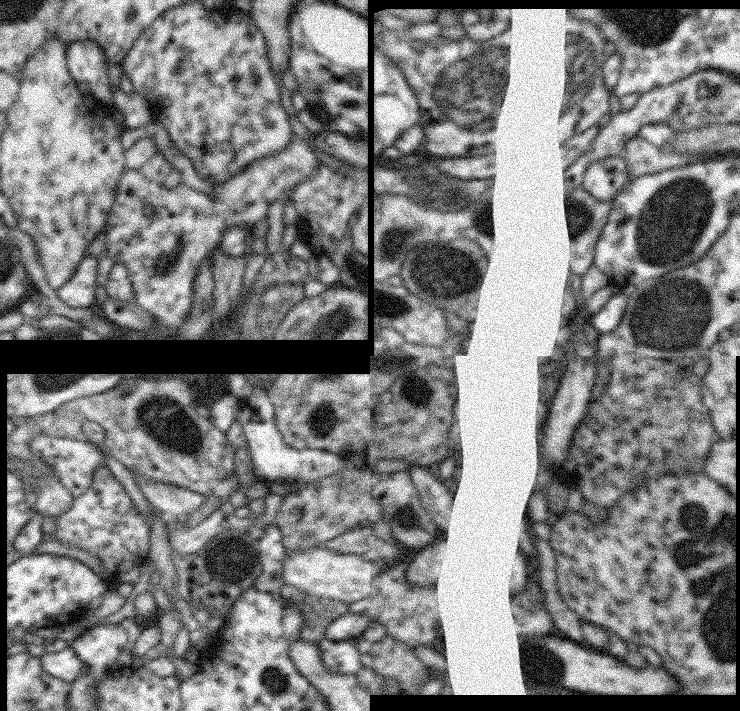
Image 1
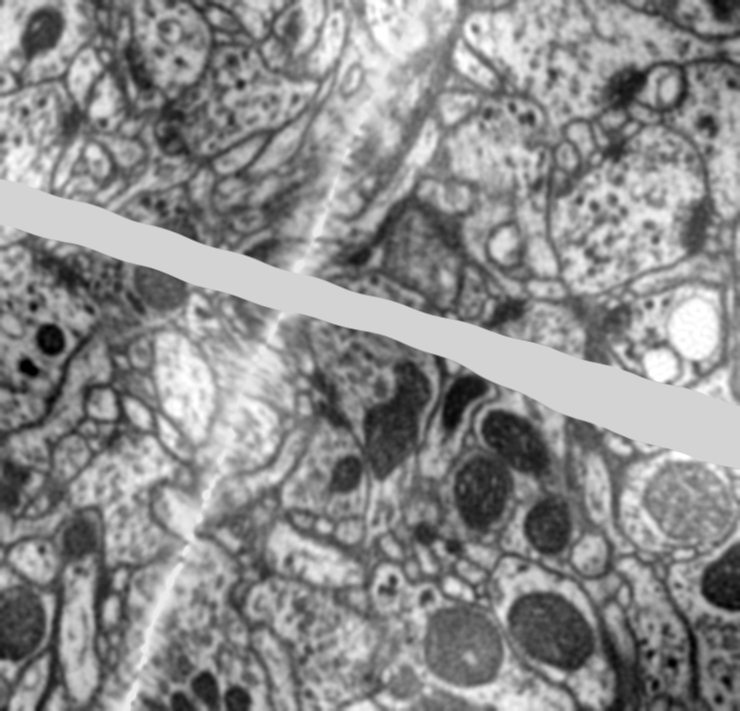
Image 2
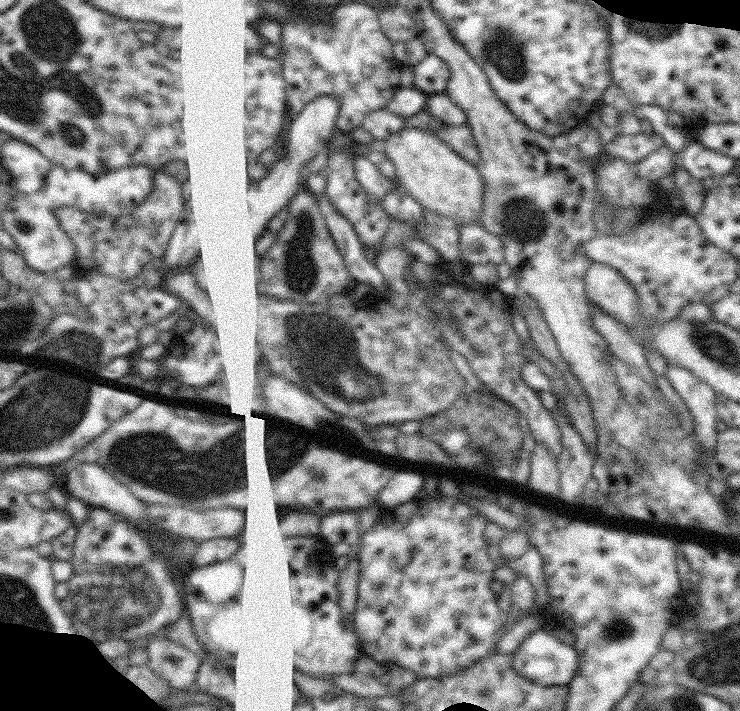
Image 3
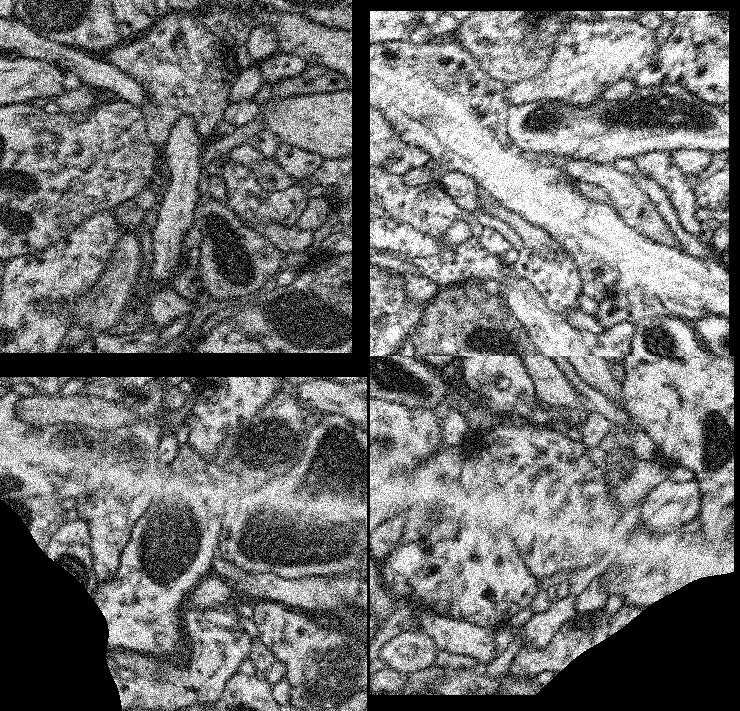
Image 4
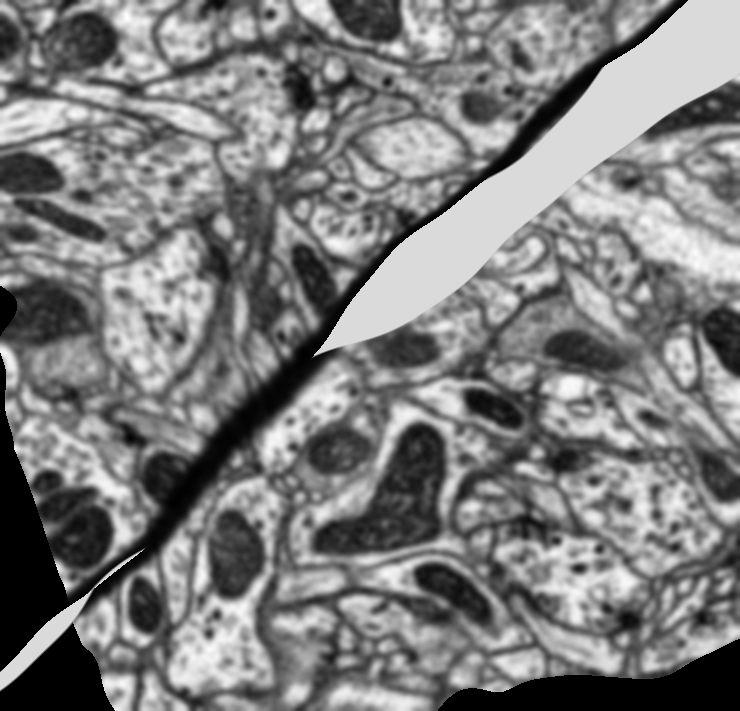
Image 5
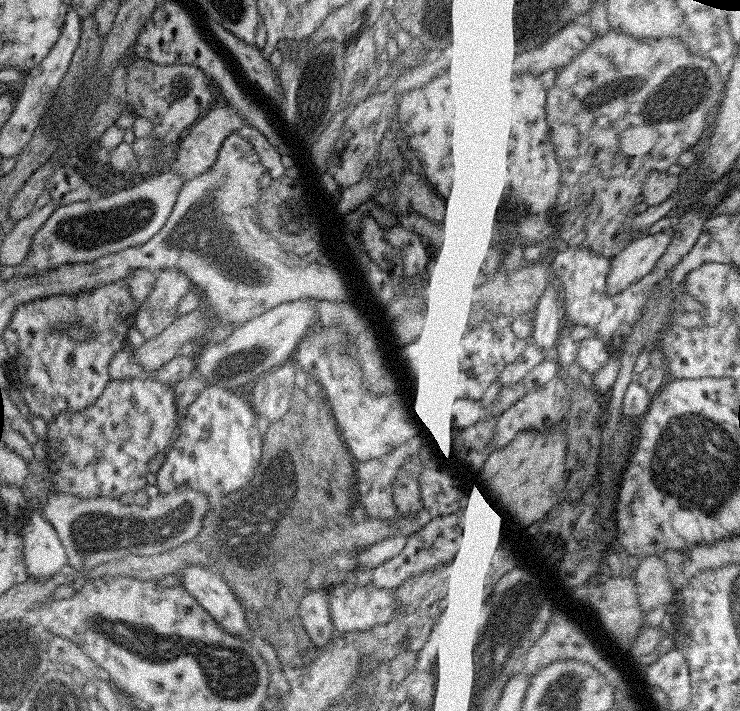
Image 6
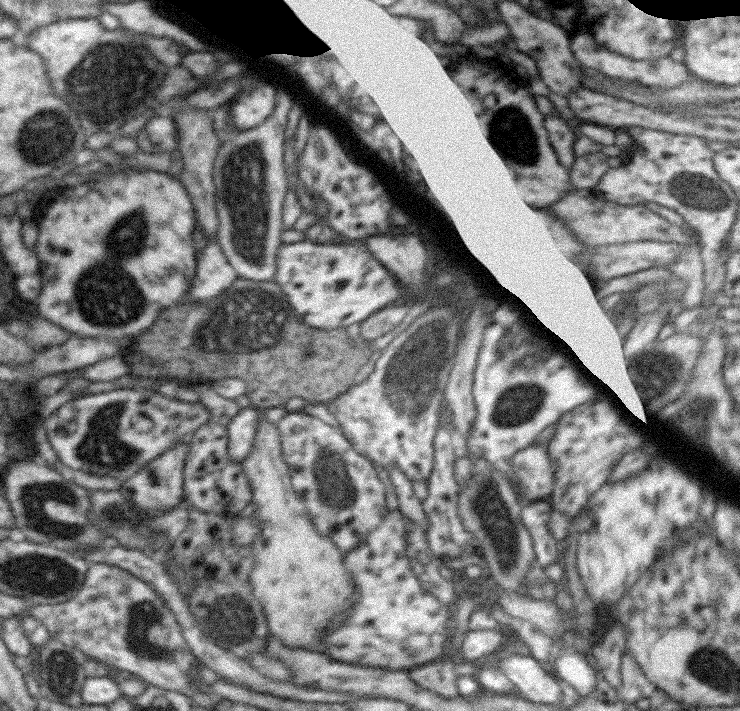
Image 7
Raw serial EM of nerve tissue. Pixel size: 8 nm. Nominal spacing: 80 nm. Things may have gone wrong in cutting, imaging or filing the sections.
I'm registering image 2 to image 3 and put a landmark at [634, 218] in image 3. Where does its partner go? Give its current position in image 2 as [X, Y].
[173, 146]

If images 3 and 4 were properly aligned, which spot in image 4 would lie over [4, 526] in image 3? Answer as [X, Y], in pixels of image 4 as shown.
[202, 653]

